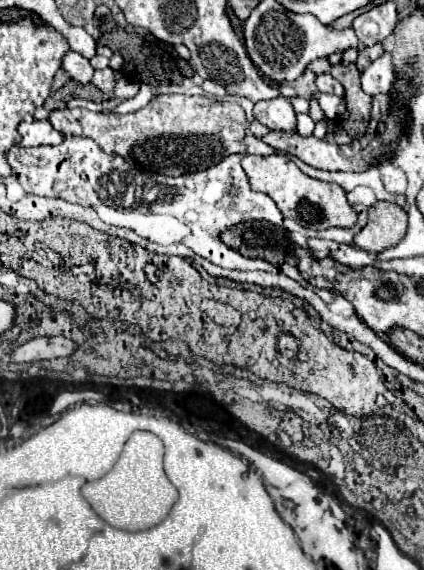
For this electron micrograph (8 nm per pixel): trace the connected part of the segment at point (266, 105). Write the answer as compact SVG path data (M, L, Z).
M288 97L258 101L254 105L254 117L272 131L294 131L296 129L296 111Z

